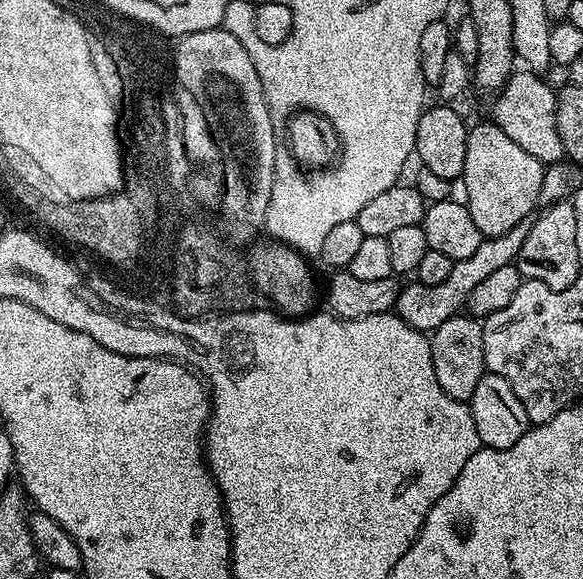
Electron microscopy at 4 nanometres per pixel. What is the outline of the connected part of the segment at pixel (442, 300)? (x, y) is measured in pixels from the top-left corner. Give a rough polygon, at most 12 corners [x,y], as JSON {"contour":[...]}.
{"contour":[[521,225],[487,238],[443,283],[403,285],[396,313],[432,332],[482,280],[517,259]]}

